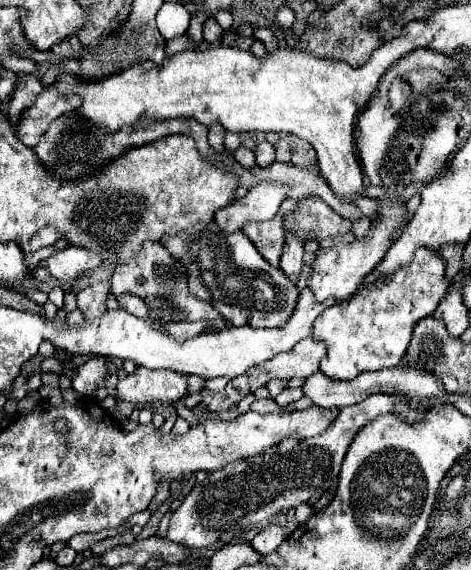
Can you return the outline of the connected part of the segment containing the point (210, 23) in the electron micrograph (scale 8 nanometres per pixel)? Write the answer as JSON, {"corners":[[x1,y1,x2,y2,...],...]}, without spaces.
{"corners":[[214,17,206,19,206,23,204,23,204,41,208,41,208,43,220,41,220,35,222,35,222,27,216,23,216,19]]}

